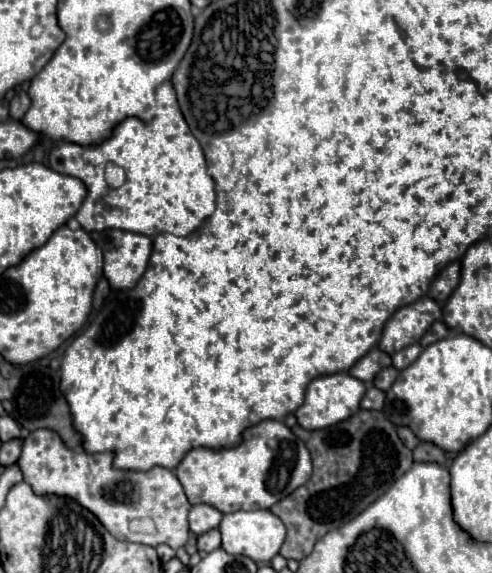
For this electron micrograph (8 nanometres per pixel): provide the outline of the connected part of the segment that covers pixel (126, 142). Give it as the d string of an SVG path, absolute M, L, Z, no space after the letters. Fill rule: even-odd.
M163 82L157 90L159 114L151 122L141 122L127 116L115 128L111 138L95 146L81 146L59 140L49 154L49 166L61 174L75 176L85 182L87 198L77 212L77 222L87 232L109 228L145 234L149 238L171 232L189 236L215 210L215 184L207 174L207 164L197 138L191 134L171 82ZM115 162L125 170L125 182L119 188L109 188L105 182L105 164ZM105 200L105 208L99 202Z

